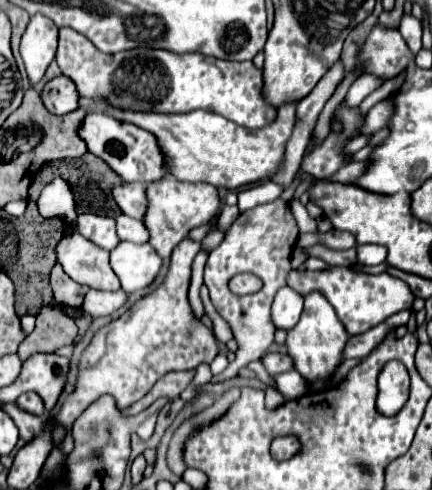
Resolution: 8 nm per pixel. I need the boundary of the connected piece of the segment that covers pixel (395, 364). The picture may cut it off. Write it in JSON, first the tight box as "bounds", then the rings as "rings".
{"bounds":[376,361,410,417],"rings":[[[390,361],[378,375],[378,397],[376,409],[380,415],[392,417],[408,401],[410,377],[400,361]]]}

